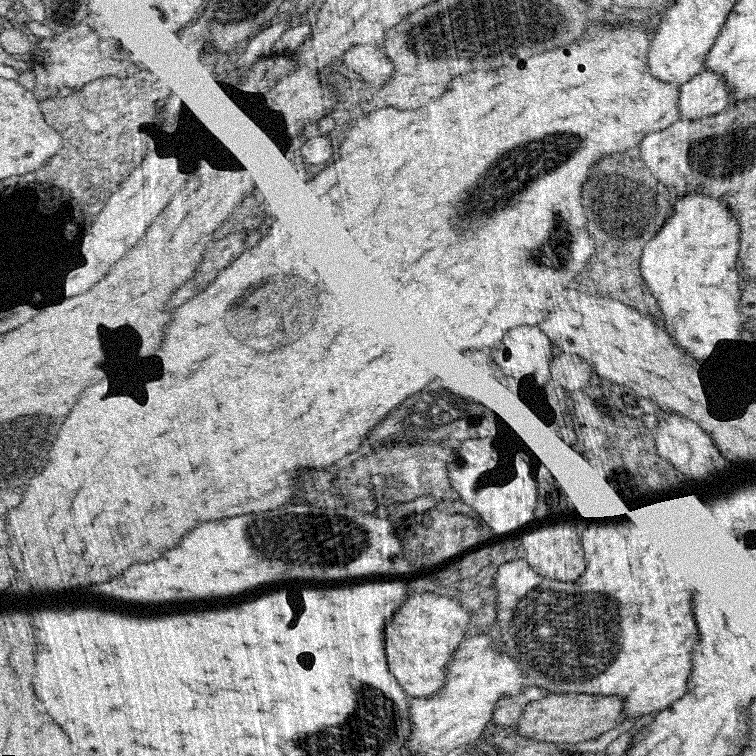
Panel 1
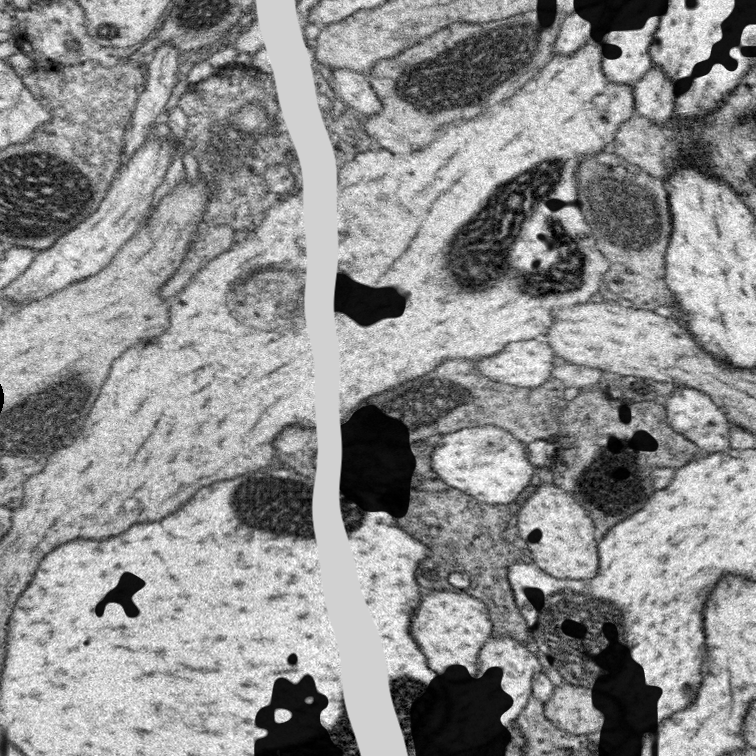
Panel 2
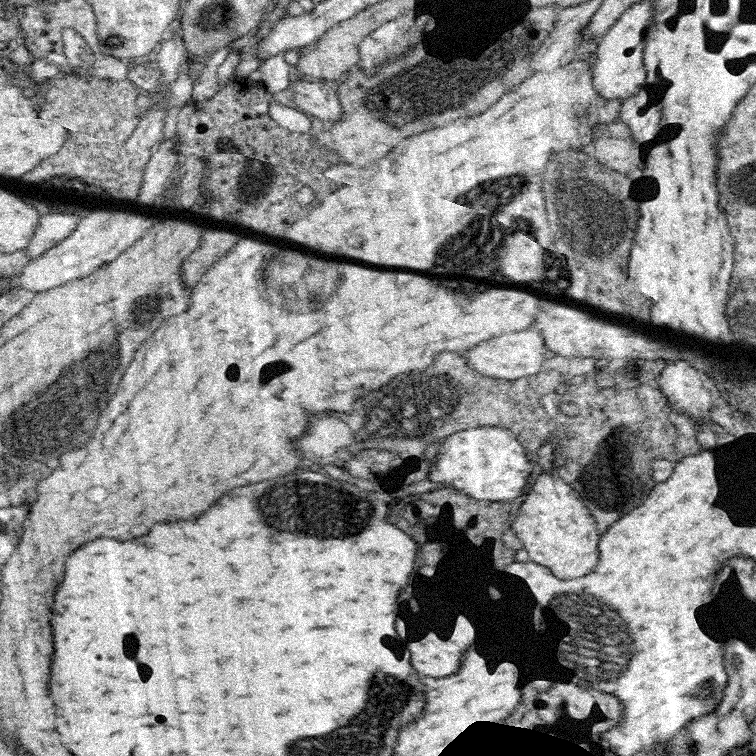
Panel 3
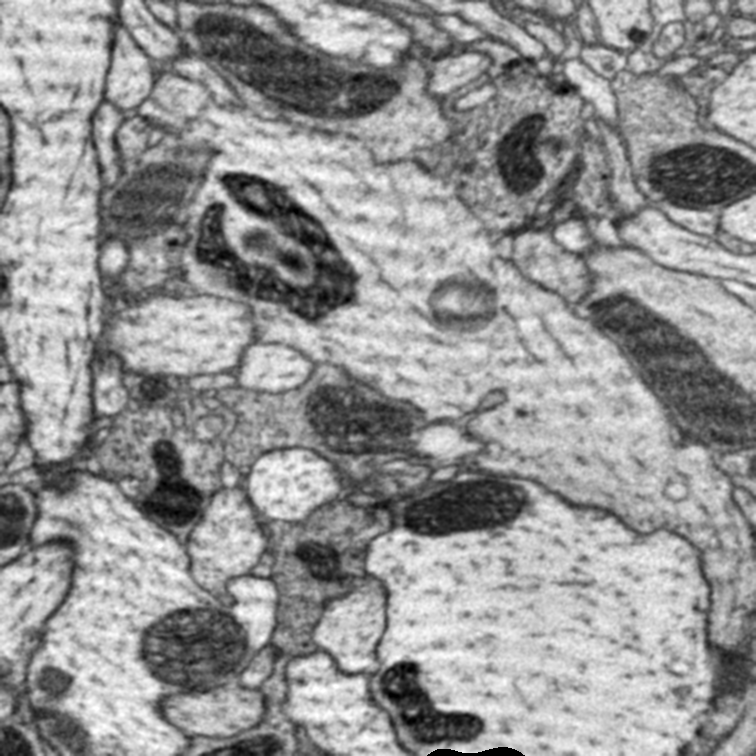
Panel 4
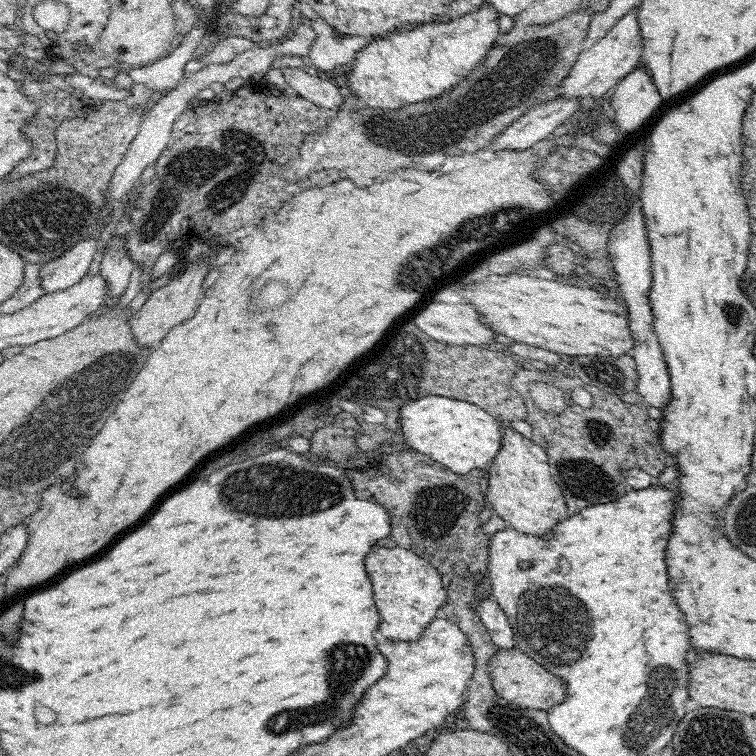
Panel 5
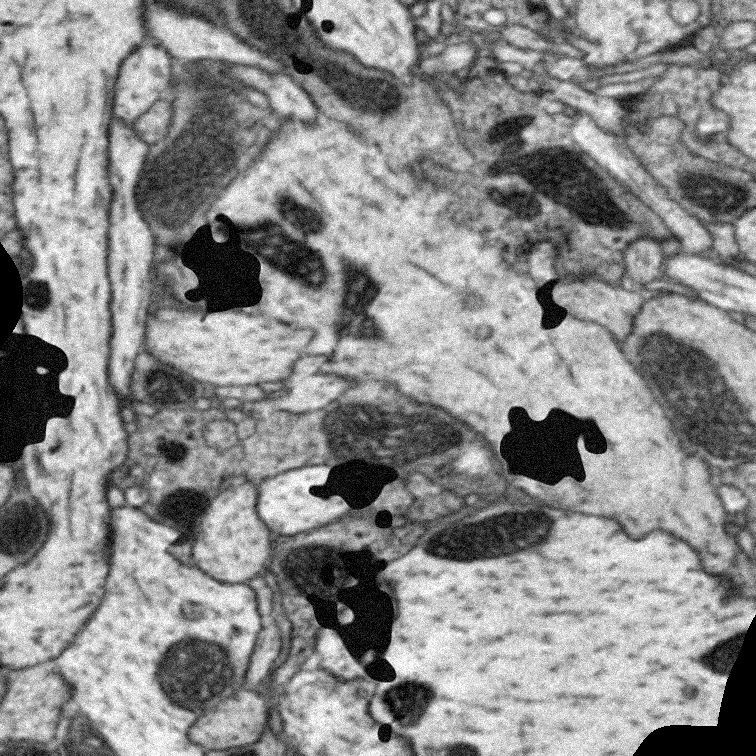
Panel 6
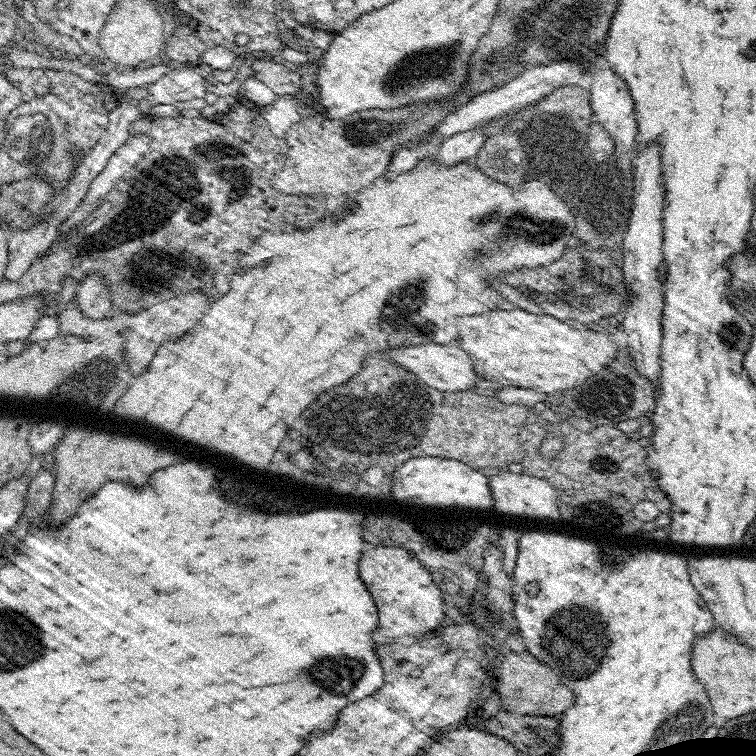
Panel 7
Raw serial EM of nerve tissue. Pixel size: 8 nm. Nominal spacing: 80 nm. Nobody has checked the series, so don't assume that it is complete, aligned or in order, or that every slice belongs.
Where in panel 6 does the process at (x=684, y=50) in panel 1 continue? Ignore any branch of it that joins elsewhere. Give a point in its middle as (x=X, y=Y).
(x=143, y=74)

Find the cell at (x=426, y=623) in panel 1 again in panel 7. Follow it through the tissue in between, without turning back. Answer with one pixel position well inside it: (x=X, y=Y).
(x=410, y=604)

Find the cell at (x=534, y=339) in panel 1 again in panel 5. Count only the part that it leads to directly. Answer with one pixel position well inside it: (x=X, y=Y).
(x=462, y=326)

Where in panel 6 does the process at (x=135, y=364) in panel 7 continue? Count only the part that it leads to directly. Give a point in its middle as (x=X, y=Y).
(x=590, y=297)

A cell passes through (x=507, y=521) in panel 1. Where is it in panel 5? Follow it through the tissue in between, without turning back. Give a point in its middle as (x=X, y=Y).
(x=462, y=435)

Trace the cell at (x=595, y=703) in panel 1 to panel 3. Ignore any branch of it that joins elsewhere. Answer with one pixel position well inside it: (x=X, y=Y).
(x=580, y=712)

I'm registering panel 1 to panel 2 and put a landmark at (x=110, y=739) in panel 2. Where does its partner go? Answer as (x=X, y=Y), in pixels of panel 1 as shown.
(x=146, y=720)

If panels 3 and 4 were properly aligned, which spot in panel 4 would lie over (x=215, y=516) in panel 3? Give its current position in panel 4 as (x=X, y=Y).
(x=555, y=510)

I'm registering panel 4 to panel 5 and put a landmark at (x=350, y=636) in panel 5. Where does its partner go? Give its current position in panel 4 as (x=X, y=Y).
(x=410, y=656)

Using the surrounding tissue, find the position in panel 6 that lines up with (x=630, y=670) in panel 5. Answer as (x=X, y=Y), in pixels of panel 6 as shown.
(x=112, y=706)

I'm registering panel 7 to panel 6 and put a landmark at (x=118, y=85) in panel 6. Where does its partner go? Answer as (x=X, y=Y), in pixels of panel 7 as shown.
(x=634, y=100)

